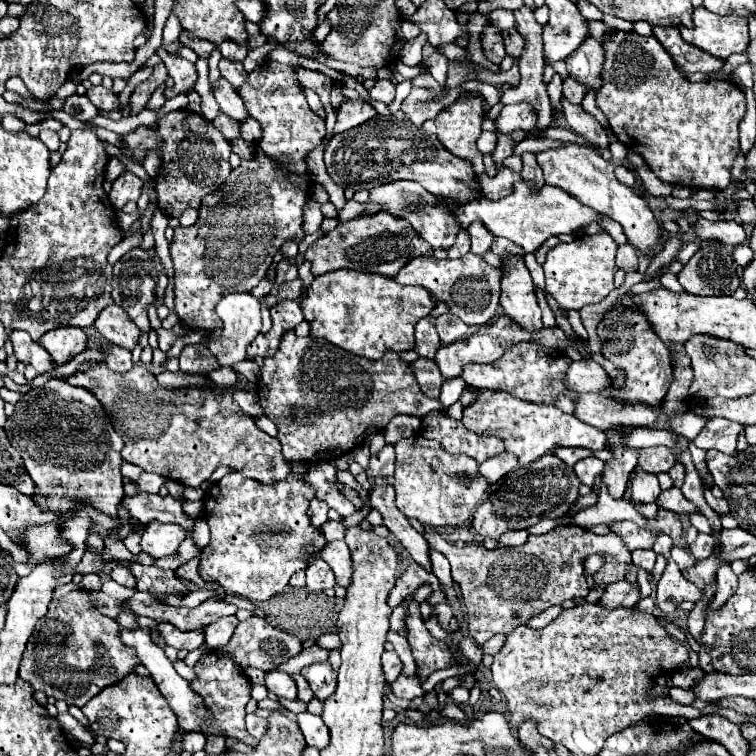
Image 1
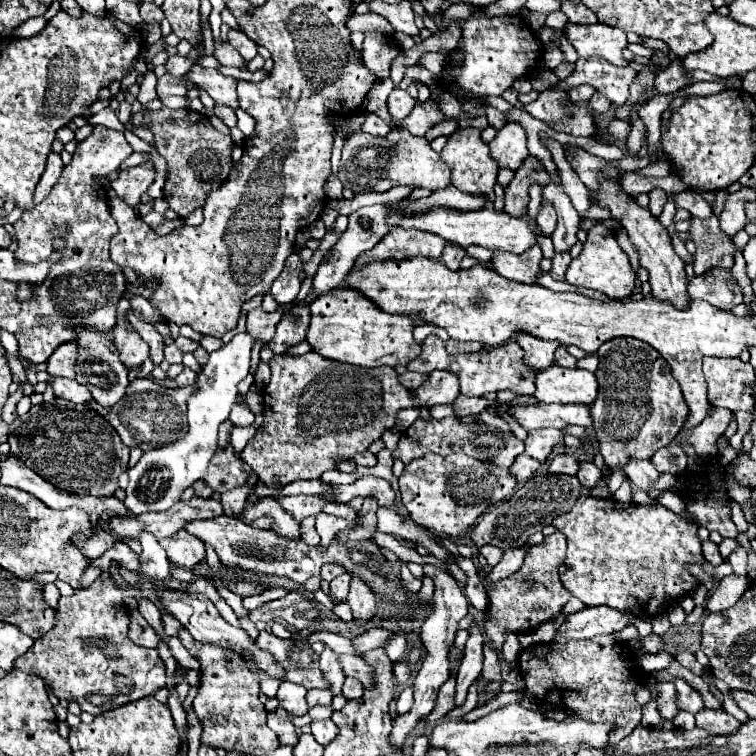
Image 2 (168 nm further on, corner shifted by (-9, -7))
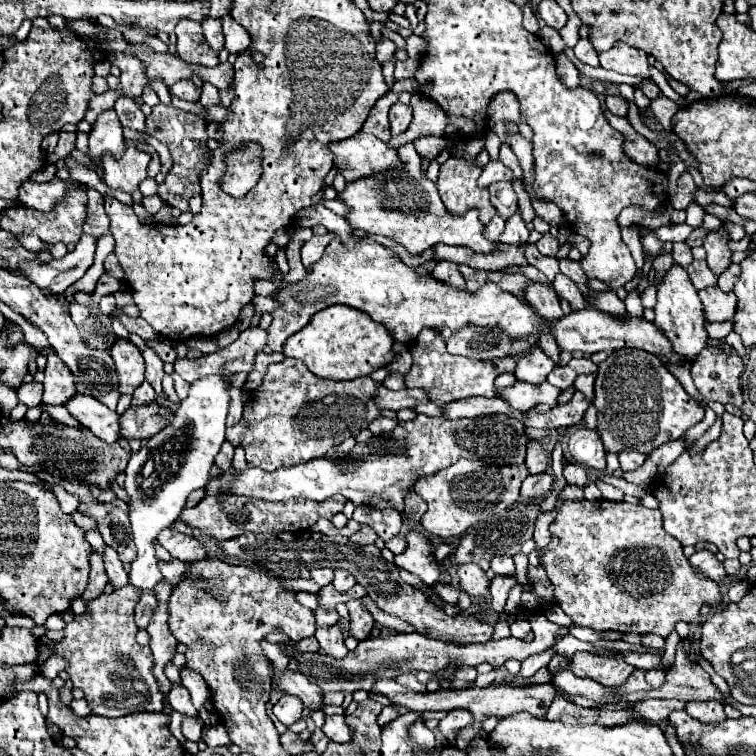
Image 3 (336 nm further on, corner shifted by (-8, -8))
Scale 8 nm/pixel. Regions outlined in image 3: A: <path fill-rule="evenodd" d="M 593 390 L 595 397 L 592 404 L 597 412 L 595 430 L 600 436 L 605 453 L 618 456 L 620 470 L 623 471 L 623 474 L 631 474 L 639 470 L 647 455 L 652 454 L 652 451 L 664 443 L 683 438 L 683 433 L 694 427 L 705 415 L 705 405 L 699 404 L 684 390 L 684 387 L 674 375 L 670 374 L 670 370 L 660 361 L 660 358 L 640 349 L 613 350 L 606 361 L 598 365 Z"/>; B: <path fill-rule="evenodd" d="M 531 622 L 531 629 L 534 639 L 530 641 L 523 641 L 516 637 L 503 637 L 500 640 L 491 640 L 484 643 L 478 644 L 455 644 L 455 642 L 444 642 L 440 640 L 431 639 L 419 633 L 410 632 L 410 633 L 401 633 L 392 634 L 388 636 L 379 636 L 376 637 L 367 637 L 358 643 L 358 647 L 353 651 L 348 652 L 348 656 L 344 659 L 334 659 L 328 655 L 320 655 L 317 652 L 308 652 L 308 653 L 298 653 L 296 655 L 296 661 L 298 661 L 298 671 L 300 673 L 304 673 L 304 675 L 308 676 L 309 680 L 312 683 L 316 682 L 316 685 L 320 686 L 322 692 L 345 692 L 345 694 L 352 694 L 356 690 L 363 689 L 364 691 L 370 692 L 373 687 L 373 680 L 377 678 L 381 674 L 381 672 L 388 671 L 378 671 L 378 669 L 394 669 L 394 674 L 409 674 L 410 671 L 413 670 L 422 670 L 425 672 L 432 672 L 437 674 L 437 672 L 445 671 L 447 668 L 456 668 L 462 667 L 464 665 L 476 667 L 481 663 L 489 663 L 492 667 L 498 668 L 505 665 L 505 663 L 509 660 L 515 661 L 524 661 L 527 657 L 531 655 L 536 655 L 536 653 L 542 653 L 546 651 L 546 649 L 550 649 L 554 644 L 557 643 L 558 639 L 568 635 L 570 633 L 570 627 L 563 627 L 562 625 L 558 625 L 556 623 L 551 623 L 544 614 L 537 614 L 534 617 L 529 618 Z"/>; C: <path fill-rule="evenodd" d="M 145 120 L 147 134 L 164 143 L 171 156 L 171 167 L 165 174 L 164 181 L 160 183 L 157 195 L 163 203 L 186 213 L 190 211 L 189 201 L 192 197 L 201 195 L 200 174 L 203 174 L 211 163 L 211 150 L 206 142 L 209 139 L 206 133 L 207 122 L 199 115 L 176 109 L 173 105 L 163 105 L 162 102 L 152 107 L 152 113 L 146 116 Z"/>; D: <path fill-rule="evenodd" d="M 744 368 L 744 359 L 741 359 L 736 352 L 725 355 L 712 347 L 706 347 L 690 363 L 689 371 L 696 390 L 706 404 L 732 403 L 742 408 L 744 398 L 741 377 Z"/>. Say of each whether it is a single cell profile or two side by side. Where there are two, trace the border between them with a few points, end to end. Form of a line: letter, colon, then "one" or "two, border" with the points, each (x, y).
A: two, border (616, 455), (622, 450), (630, 449), (641, 452), (646, 456)
B: one
C: one
D: one

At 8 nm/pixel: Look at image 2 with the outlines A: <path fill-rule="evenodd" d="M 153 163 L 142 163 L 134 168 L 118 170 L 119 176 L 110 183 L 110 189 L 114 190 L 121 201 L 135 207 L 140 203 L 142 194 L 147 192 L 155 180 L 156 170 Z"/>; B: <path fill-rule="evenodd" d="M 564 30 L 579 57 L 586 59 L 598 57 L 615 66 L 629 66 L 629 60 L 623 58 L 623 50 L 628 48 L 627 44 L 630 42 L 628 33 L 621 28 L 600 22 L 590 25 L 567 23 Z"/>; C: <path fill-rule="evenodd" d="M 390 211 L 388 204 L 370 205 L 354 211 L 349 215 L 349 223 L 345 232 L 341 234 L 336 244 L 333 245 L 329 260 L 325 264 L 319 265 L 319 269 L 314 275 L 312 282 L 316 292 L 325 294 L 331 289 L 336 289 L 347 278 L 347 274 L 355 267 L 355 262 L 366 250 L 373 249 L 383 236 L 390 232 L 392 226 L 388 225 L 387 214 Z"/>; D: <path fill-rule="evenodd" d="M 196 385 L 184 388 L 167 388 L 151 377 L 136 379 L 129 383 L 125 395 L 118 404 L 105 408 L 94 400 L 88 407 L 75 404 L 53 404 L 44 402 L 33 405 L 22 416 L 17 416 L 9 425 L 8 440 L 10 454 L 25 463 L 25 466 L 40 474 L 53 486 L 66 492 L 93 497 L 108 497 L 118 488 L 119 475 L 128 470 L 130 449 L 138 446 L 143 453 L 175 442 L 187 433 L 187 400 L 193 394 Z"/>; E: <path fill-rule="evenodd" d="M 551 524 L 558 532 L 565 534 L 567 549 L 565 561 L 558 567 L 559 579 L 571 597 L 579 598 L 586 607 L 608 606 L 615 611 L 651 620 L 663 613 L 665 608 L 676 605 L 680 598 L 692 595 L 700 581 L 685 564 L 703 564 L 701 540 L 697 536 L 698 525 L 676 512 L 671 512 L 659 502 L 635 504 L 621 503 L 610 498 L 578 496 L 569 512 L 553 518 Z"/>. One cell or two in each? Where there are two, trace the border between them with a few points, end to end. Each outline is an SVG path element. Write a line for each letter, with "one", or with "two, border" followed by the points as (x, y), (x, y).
A: one
B: one
C: one
D: two, border (88, 407), (96, 411), (113, 428), (129, 449)
E: one

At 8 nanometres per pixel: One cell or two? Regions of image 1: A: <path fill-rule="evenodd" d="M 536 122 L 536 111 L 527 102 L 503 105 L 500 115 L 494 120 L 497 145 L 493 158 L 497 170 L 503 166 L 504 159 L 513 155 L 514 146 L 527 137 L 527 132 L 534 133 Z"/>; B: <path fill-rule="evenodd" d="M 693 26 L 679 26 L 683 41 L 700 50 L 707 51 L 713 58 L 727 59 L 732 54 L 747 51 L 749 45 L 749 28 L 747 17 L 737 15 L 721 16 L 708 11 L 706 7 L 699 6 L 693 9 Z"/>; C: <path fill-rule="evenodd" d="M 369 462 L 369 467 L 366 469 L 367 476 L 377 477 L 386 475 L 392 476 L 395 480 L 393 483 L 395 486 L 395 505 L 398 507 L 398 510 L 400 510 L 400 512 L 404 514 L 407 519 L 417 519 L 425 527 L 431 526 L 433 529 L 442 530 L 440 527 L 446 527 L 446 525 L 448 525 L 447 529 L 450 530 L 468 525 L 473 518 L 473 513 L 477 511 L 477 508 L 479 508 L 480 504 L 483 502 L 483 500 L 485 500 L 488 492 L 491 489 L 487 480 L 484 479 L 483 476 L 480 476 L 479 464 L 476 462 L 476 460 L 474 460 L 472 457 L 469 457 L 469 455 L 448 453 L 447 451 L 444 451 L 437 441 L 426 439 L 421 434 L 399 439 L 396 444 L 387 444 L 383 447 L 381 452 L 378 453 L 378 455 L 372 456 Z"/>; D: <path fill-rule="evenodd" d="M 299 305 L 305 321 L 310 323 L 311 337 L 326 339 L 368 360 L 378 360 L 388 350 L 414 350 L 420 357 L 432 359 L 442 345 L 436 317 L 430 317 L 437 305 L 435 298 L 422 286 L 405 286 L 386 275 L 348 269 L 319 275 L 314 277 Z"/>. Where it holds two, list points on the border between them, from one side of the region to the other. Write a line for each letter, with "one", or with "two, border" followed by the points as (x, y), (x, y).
A: two, border (526, 132), (516, 129), (511, 133), (497, 134)
B: one
C: two, border (395, 444), (394, 472), (392, 476)
D: two, border (429, 316), (426, 315), (420, 318), (414, 325), (415, 344), (413, 349)

